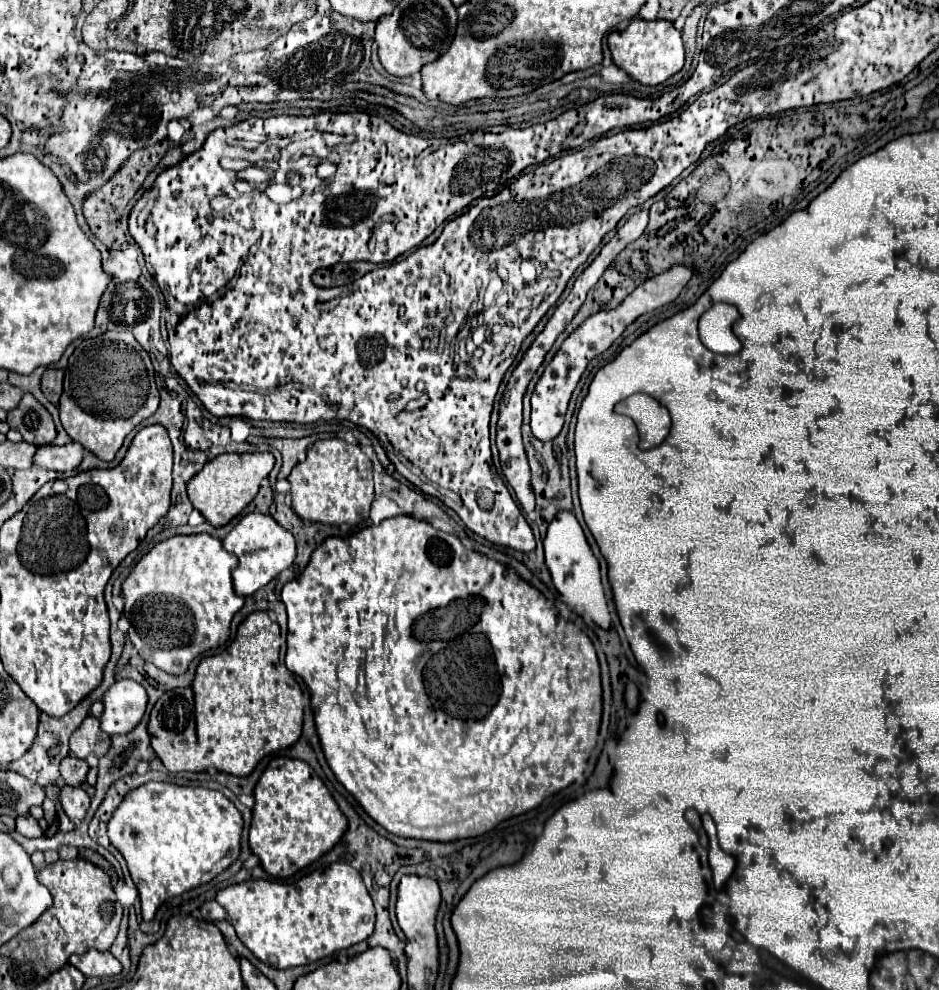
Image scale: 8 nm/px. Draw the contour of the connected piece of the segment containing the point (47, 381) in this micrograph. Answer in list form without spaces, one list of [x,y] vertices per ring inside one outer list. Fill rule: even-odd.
[[[47,369],[41,377],[41,389],[43,395],[57,405],[59,397],[61,397],[61,387],[63,387],[63,369]]]

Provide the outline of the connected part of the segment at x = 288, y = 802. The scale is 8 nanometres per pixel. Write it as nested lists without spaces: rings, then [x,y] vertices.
[[[275,757],[253,789],[253,821],[249,847],[273,877],[291,877],[327,853],[345,833],[347,819],[317,773],[301,759]]]

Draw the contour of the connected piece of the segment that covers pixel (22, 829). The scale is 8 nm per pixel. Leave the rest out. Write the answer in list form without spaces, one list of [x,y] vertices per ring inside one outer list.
[[[25,815],[25,817],[15,819],[15,829],[17,829],[23,837],[41,837],[41,835],[43,835],[43,829],[39,827],[37,819],[33,819],[31,815]]]

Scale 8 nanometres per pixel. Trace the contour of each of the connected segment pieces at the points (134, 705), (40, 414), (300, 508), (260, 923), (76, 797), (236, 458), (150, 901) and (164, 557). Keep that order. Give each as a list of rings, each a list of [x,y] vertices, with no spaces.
[[[121,679],[105,691],[101,703],[101,729],[107,735],[129,733],[145,713],[147,693],[139,683],[131,679]]]
[[[23,395],[19,407],[15,407],[11,413],[7,413],[7,423],[11,429],[19,431],[27,443],[51,443],[55,439],[55,425],[49,415],[49,411],[33,397]]]
[[[341,439],[317,441],[309,447],[303,461],[295,465],[289,475],[291,483],[291,507],[305,519],[329,525],[359,525],[369,519],[369,507],[374,500],[373,472],[369,457],[359,449]]]
[[[331,863],[325,869],[305,875],[297,883],[263,879],[235,883],[217,891],[215,899],[225,907],[229,923],[235,927],[243,945],[275,969],[307,965],[365,941],[373,933],[375,923],[371,895],[361,875],[347,863]]]
[[[55,783],[59,787],[59,805],[65,811],[65,815],[79,823],[79,819],[85,817],[89,809],[89,795],[81,787],[71,787],[67,783]]]
[[[243,453],[243,455],[217,455],[211,459],[189,483],[187,483],[187,495],[193,503],[193,507],[213,525],[223,527],[233,517],[237,517],[249,501],[257,495],[261,481],[269,475],[273,469],[273,455],[271,453]]]
[[[145,783],[131,789],[121,805],[113,811],[107,833],[117,851],[125,857],[131,879],[139,891],[141,915],[151,921],[159,905],[175,895],[181,895],[197,885],[209,883],[215,875],[227,869],[239,857],[239,837],[243,829],[243,819],[237,807],[221,793],[205,787],[181,787],[175,783]]]
[[[175,535],[157,543],[147,555],[139,559],[129,577],[123,581],[123,615],[131,623],[127,635],[135,645],[141,659],[147,659],[155,667],[169,675],[181,675],[187,671],[189,663],[229,639],[229,625],[233,615],[243,607],[243,599],[233,591],[233,569],[237,567],[235,555],[221,547],[221,541],[207,535]]]

